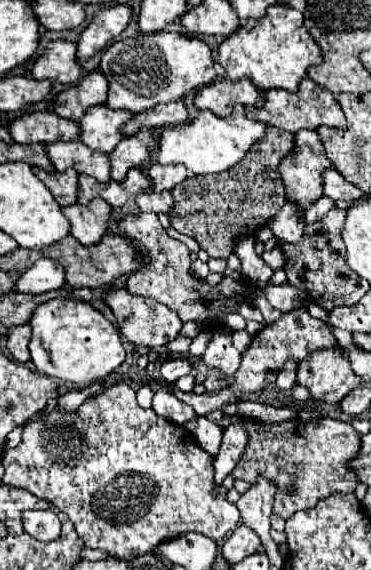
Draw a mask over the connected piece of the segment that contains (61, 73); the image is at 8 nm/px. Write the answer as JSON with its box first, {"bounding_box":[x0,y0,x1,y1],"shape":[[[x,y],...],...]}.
{"bounding_box":[31,40,81,84],"shape":[[[55,40],[47,46],[43,56],[37,58],[31,68],[31,76],[35,80],[51,80],[61,84],[75,84],[81,78],[81,64],[75,56],[77,44]]]}

